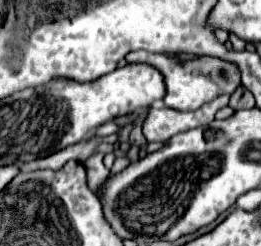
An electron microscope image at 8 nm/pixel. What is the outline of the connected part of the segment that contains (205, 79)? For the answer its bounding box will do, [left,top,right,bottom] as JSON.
[118,50,240,110]

